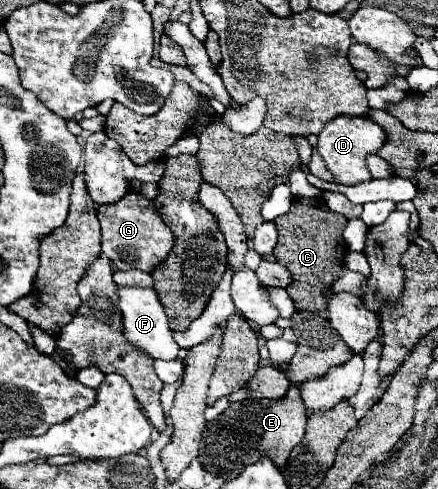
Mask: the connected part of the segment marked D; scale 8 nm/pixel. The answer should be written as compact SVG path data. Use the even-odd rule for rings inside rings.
M336 116L324 126L318 134L318 154L326 162L328 170L334 174L340 184L358 184L372 180L370 170L366 166L368 154L378 154L382 144L386 142L386 132L368 116Z

